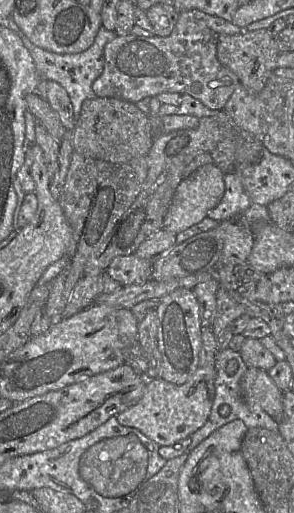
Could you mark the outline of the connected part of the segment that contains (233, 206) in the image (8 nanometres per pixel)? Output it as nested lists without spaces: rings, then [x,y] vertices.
[[[238,173],[225,174],[224,182],[225,192],[221,201],[207,214],[208,218],[219,222],[242,217],[252,204]]]

